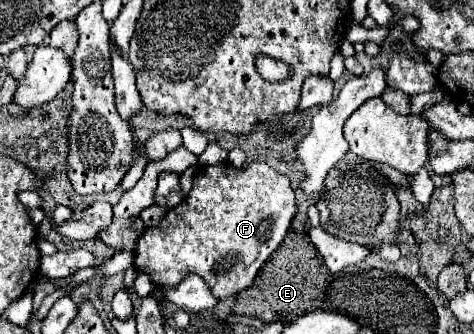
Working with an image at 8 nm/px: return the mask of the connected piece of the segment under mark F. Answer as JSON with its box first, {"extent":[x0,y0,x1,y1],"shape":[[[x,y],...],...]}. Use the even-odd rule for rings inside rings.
{"extent":[134,162,296,298],"shape":[[[230,162],[200,166],[194,176],[194,198],[188,194],[182,204],[168,210],[158,226],[148,228],[138,240],[134,266],[140,272],[152,274],[154,284],[178,284],[182,274],[196,272],[202,276],[216,298],[228,298],[252,286],[260,266],[284,240],[292,218],[296,216],[296,198],[290,180],[266,164],[252,162],[246,168],[234,168]]]}

